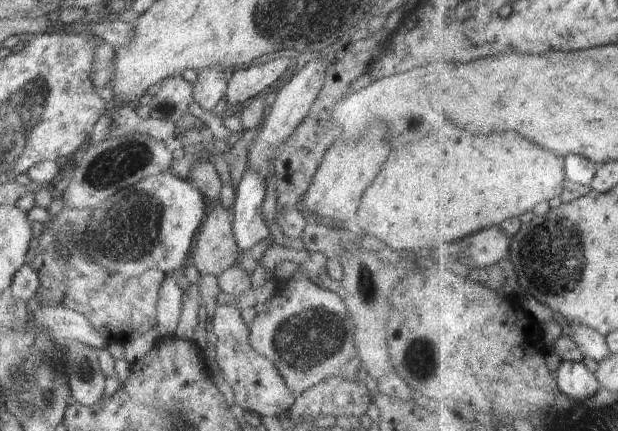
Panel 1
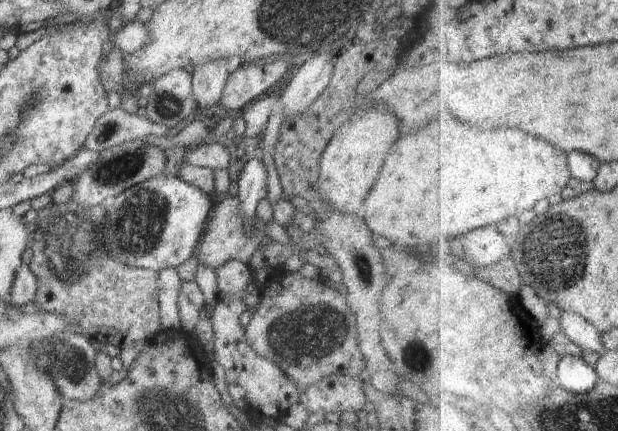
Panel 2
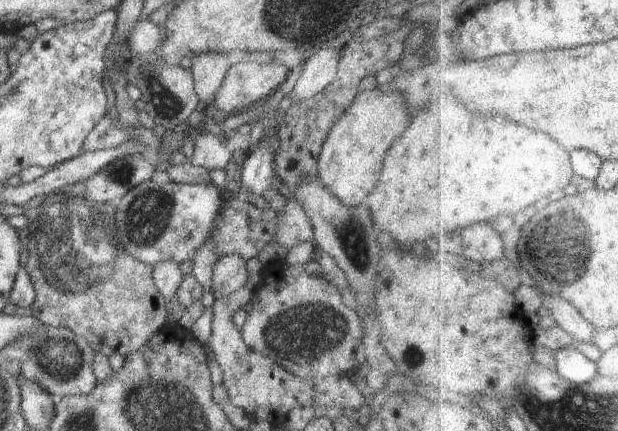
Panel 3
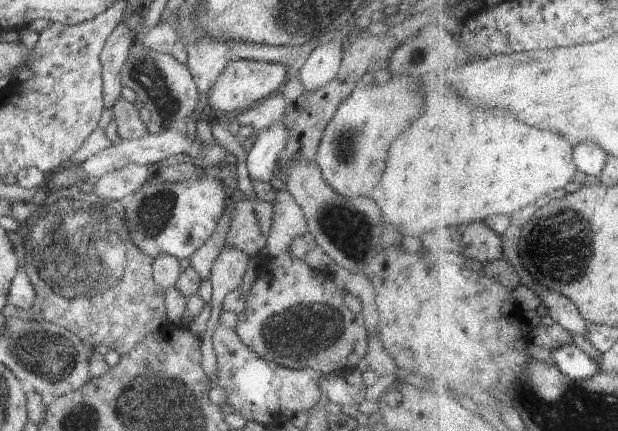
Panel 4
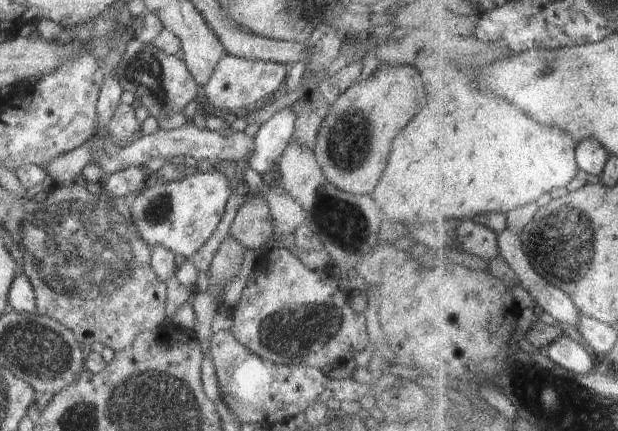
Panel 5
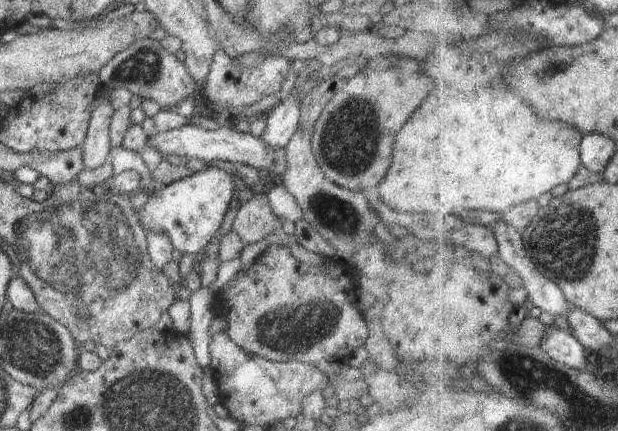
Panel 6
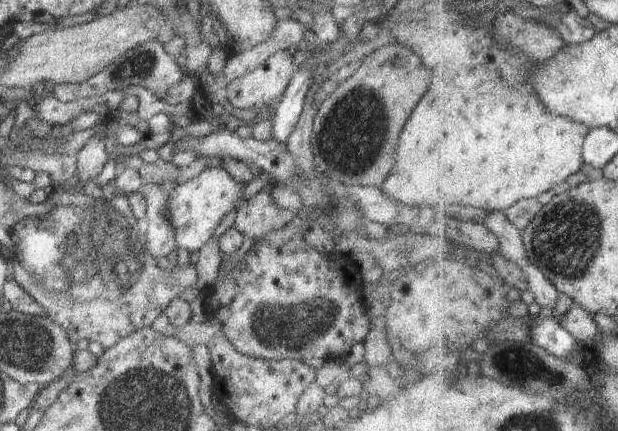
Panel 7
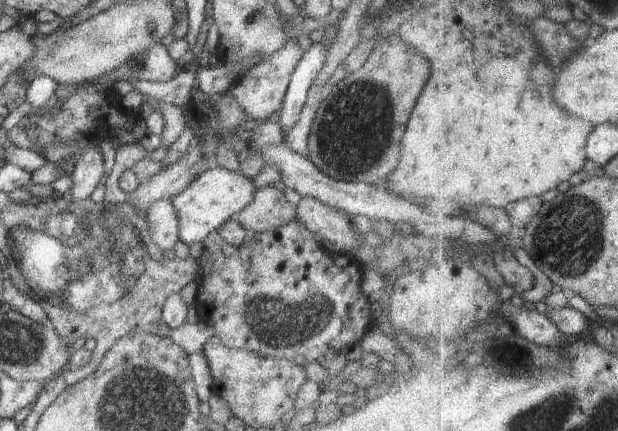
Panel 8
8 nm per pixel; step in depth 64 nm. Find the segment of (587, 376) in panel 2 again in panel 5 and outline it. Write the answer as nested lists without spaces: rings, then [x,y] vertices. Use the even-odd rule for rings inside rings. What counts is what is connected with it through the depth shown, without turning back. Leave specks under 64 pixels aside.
[[[567,336],[553,342],[548,355],[556,362],[556,366],[564,368],[566,373],[572,371],[576,375],[585,375],[602,368],[592,362],[592,356],[580,342]]]

